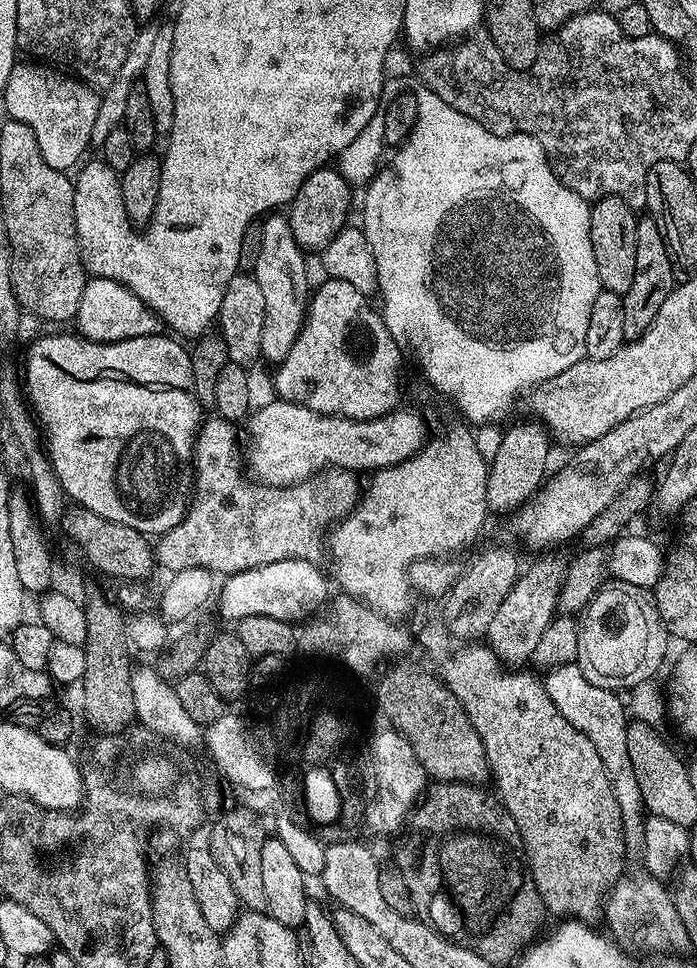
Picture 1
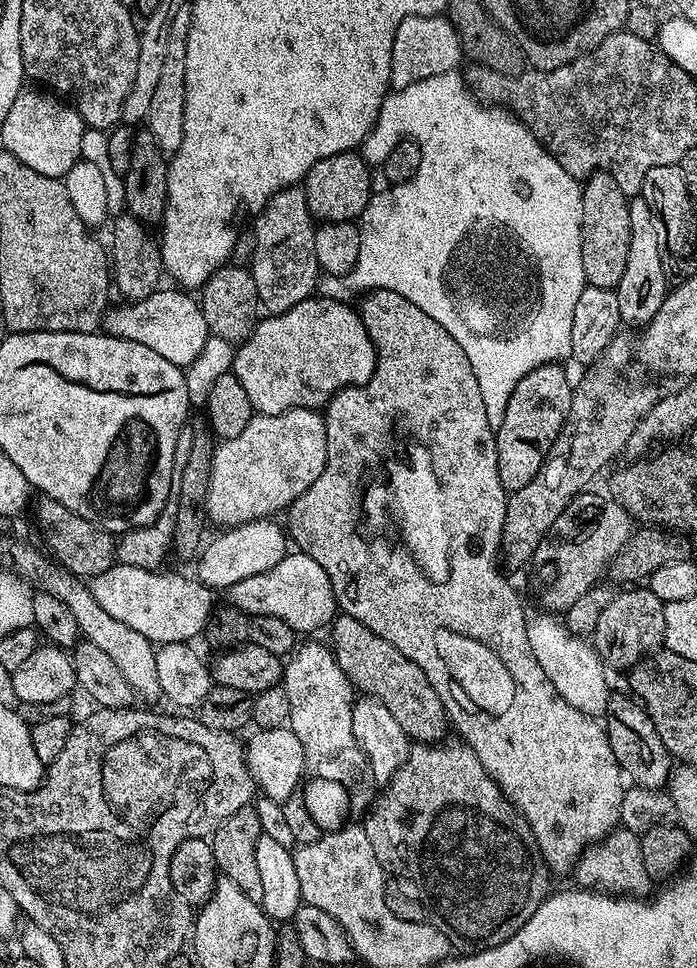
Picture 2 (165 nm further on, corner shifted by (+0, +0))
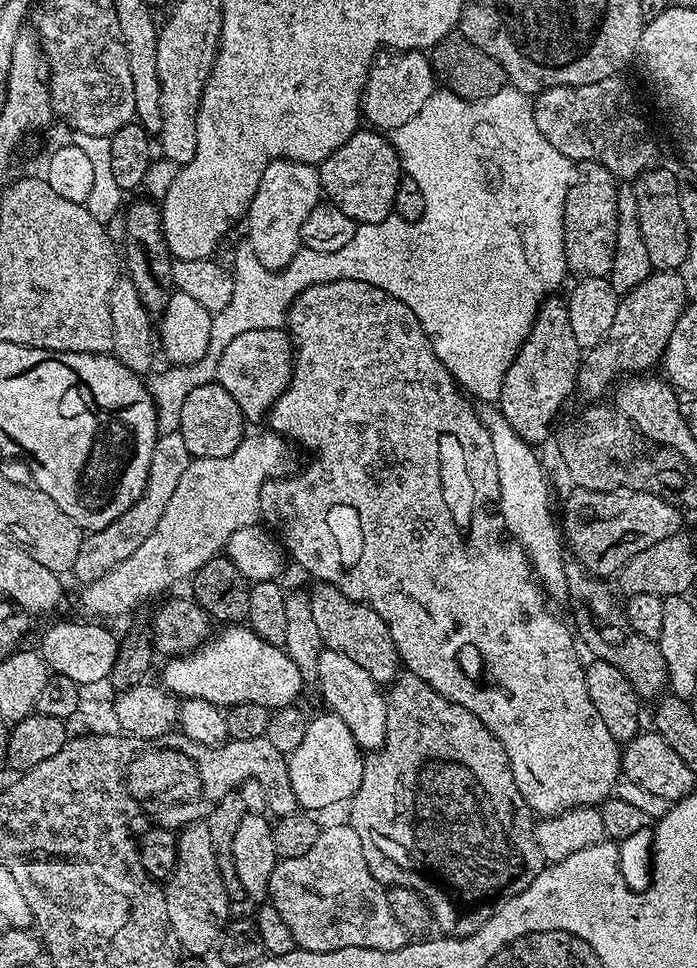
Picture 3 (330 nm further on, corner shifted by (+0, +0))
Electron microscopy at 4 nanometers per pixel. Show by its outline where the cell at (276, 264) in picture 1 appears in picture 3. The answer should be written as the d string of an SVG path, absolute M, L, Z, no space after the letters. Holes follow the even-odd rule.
M271 160L262 170L262 182L250 202L246 213L248 220L247 247L254 250L258 262L270 272L279 272L291 262L301 248L300 231L310 210L321 203L322 189L319 171L313 165L293 160Z

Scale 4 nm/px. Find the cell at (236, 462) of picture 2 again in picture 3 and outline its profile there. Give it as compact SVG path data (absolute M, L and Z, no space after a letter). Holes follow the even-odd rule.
M263 431L257 436L245 435L238 450L234 450L234 454L226 458L193 459L192 463L186 466L186 474L182 474L174 494L170 494L170 502L166 502L166 510L162 513L158 526L154 526L154 534L150 534L150 538L146 538L146 542L142 542L142 546L138 546L138 550L134 550L134 554L126 558L126 562L114 566L114 570L110 570L105 576L96 577L95 582L83 589L80 604L92 615L89 617L120 616L123 612L138 607L143 600L166 591L171 584L184 579L187 581L196 575L203 564L218 555L236 530L255 525L261 519L260 495L264 483L295 473L298 468L297 449L281 433Z

